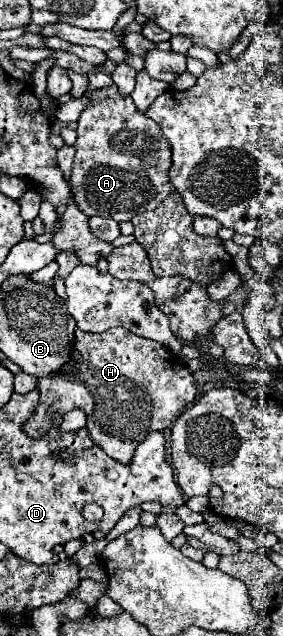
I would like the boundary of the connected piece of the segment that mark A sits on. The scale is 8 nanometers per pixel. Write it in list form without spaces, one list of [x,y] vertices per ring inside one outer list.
[[[115,85],[91,89],[91,105],[77,121],[75,165],[71,185],[77,207],[87,215],[131,221],[131,217],[157,209],[173,189],[169,181],[171,145],[155,121],[135,109],[131,97],[123,97]]]

